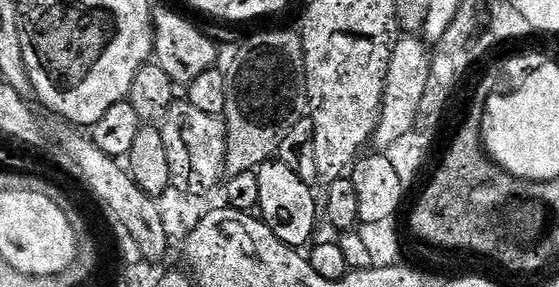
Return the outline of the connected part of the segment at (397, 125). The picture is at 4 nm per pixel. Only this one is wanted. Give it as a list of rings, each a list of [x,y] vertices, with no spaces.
[[[401,35],[394,46],[386,78],[384,108],[381,110],[381,120],[374,135],[374,144],[380,147],[377,149],[388,150],[398,138],[409,136],[414,132],[415,119],[418,118],[423,95],[428,92],[432,83],[432,52],[429,45],[419,35]]]

